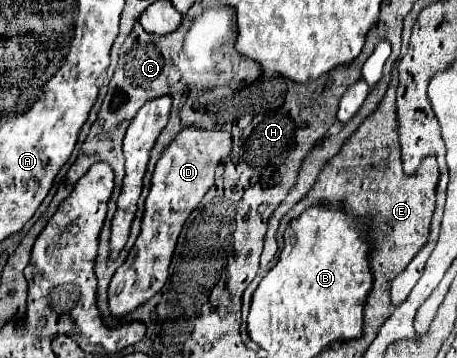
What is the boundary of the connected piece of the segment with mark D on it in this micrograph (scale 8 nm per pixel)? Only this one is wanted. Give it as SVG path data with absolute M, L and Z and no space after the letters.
M189 125L181 129L163 149L151 177L151 189L145 199L145 211L141 219L141 233L135 241L133 253L129 255L127 263L115 271L109 283L107 295L113 317L129 315L133 309L147 303L165 285L169 277L171 255L175 251L183 223L215 183L215 169L225 157L231 155L231 147L231 133Z

